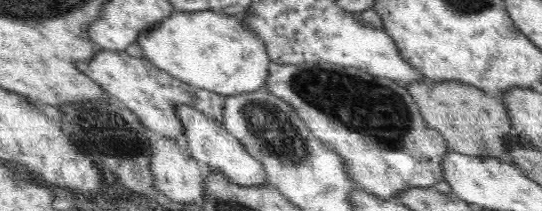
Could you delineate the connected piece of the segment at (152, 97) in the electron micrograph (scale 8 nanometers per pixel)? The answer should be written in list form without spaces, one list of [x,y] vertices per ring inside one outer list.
[[[99,49],[98,53],[92,56],[92,60],[74,62],[74,65],[102,86],[106,93],[136,113],[142,124],[146,125],[155,136],[177,139],[184,135],[184,127],[176,113],[178,105],[191,106],[205,114],[207,118],[218,121],[220,124],[224,123],[222,112],[226,96],[182,82],[156,67],[154,63],[143,56],[136,58],[128,56],[125,51],[115,52]]]

